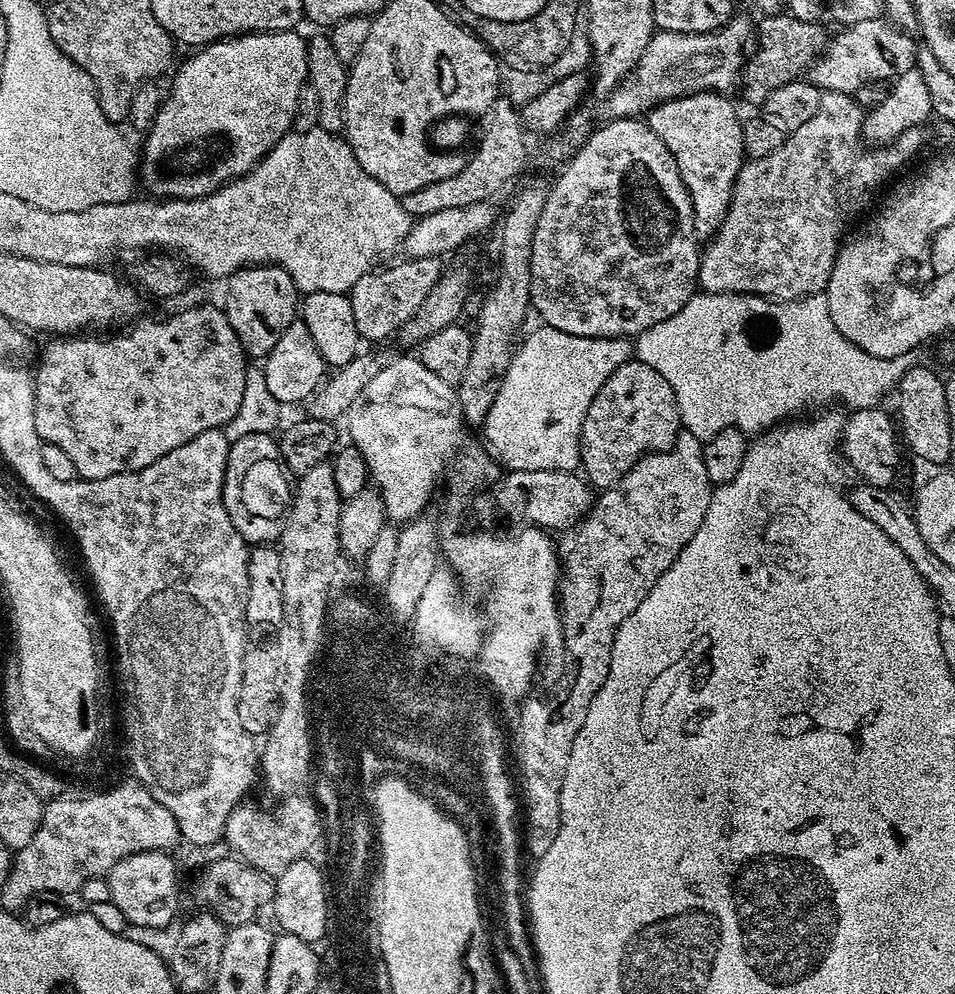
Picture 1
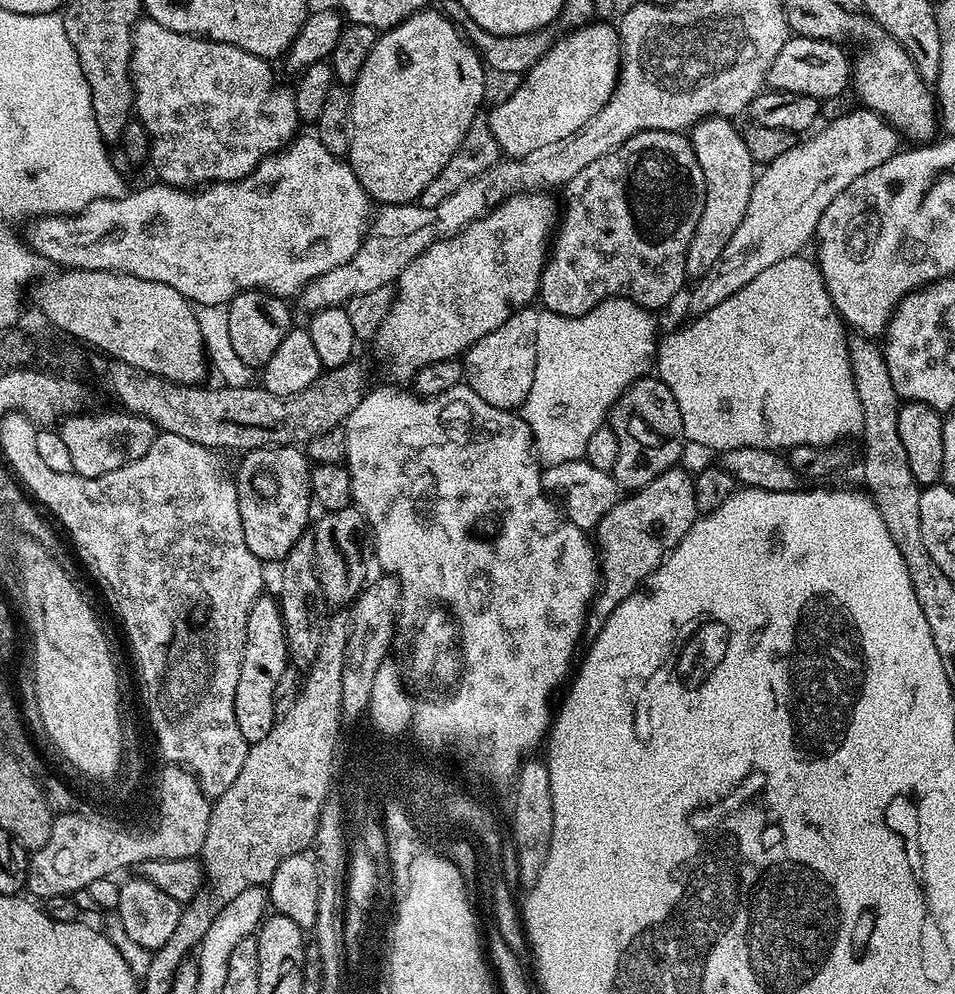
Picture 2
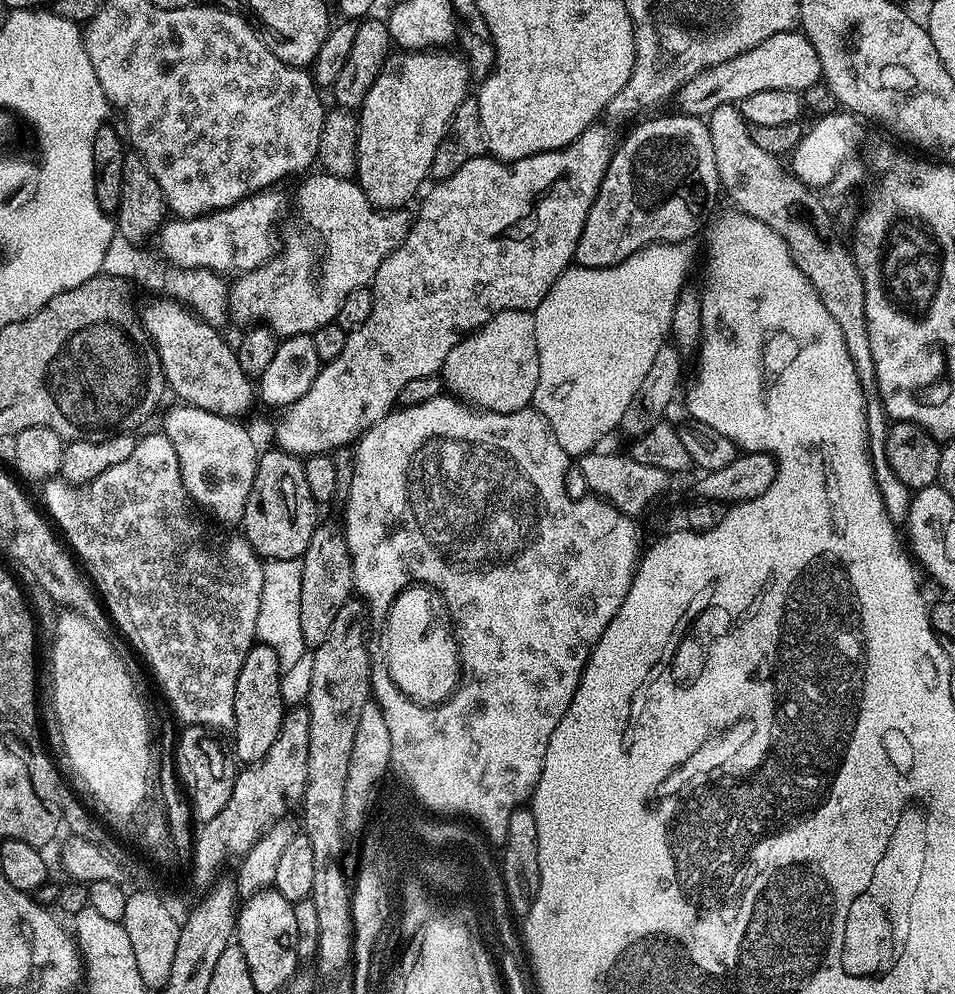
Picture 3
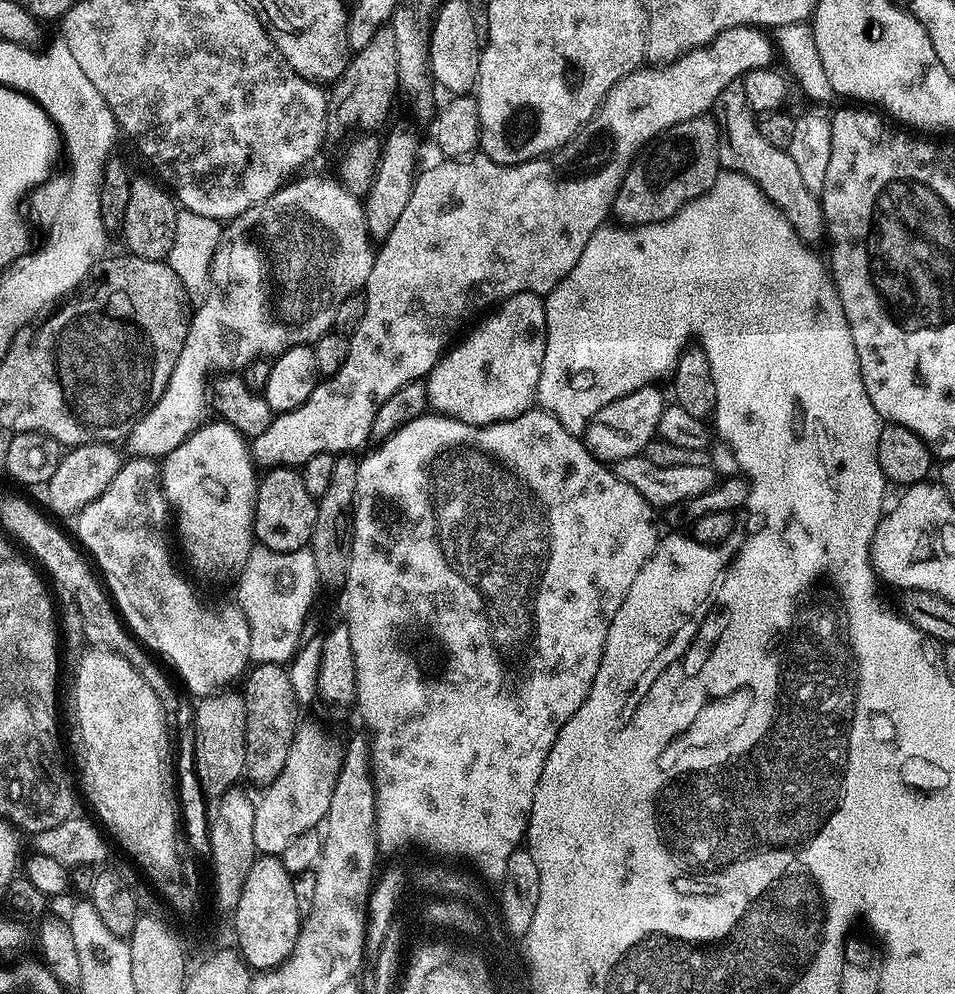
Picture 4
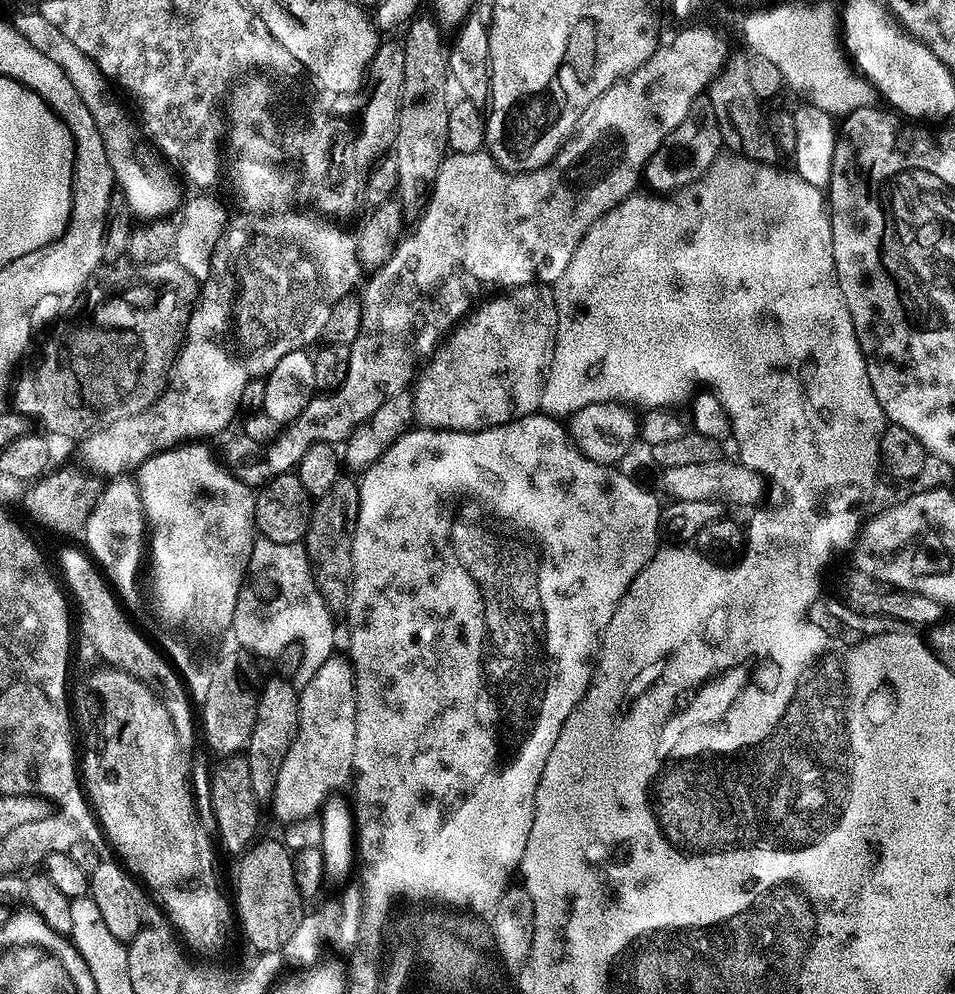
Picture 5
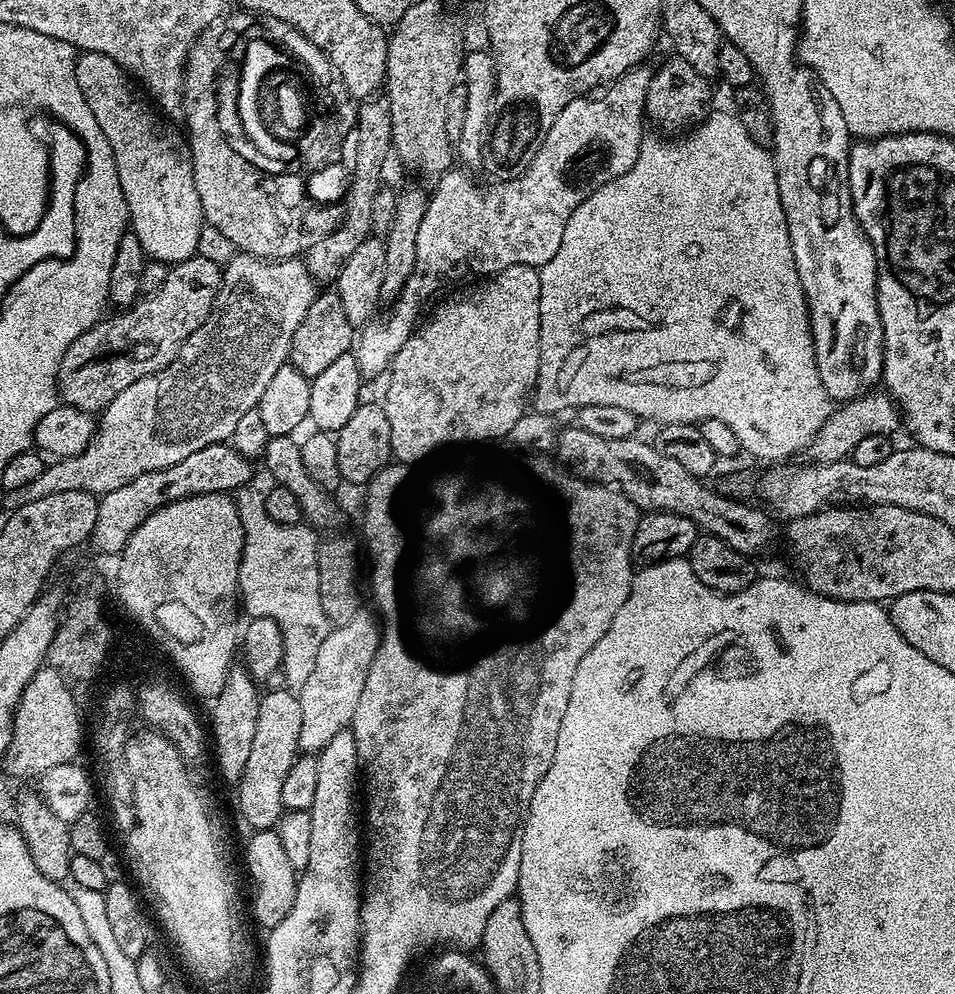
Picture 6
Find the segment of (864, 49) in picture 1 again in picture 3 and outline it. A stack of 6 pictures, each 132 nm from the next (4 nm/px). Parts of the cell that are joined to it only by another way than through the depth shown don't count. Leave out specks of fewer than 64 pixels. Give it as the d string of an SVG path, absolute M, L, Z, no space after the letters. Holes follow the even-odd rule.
M803 31L779 32L766 38L766 42L697 76L683 91L683 111L704 118L718 106L736 104L750 98L750 94L758 94L758 90L794 90L804 94L807 88L816 83L819 85L823 75L822 62L818 62L818 54Z

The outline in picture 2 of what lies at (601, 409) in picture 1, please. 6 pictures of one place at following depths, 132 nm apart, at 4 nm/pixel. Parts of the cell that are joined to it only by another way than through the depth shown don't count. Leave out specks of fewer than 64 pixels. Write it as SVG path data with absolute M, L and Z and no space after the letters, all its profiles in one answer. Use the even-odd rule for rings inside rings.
M649 374L640 377L631 384L625 392L617 398L616 404L612 407L610 413L610 428L612 424L612 432L616 435L616 461L610 465L610 471L613 478L616 479L617 483L626 490L635 490L637 488L644 488L650 482L654 482L654 478L658 478L666 470L677 467L681 463L680 455L684 452L684 443L686 444L686 437L684 434L684 414L678 410L678 402L674 398L674 394L670 394L670 386L666 386L664 381L657 378L655 375Z

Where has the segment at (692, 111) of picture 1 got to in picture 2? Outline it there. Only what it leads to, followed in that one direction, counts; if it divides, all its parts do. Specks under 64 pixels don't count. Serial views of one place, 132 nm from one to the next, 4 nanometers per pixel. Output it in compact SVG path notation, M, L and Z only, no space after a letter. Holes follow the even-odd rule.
M722 116L701 118L690 129L692 149L698 158L698 166L702 166L702 178L706 182L706 198L702 206L702 218L698 218L698 226L694 226L694 234L690 234L690 246L686 250L685 277L699 278L706 274L710 266L721 257L722 250L729 245L730 238L742 223L750 203L751 188L758 175L757 165L752 159L750 150L746 150L746 142L739 127L735 128L731 119Z

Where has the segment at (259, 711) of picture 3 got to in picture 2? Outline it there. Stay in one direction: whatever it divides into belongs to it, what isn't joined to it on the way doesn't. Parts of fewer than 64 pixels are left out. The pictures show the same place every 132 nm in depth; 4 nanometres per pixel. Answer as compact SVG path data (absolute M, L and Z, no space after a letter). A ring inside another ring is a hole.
M261 594L256 599L254 606L250 606L250 618L246 618L246 646L242 654L242 666L238 674L238 690L234 694L234 718L238 722L238 730L242 730L242 738L246 742L262 742L266 734L276 724L278 708L276 712L276 680L284 676L284 671L290 667L290 653L288 651L288 635L284 629L284 616L280 613L280 606L275 595Z

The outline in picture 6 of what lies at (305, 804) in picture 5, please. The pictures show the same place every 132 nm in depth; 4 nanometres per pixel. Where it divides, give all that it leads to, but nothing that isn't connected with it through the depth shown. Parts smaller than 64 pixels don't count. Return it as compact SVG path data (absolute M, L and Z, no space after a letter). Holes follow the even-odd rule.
M358 611L350 622L329 627L326 638L322 638L322 646L318 646L314 670L298 690L302 706L301 753L319 754L334 734L351 725L354 710L358 710L358 698L362 698L362 686L366 686L366 674L370 674L374 654L380 645L380 628L373 613L369 612Z

